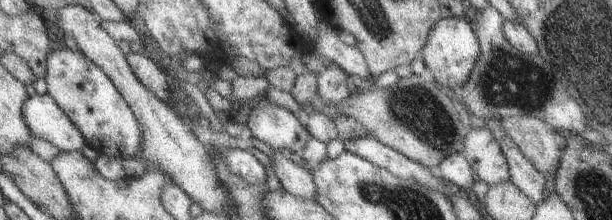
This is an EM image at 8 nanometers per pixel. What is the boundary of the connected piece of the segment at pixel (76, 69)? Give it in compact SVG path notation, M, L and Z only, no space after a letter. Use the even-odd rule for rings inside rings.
M70 48L51 51L46 65L43 78L47 83L47 94L54 98L60 110L76 124L87 146L110 158L136 159L136 154L142 148L142 130L130 106L110 78L82 52Z

